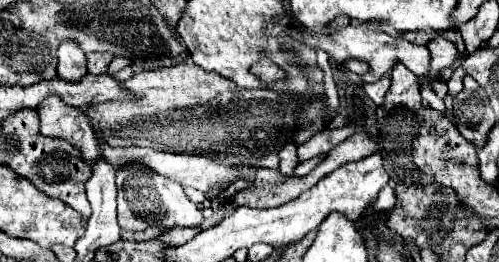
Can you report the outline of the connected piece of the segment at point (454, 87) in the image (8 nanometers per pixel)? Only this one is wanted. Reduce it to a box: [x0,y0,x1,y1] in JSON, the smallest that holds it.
[447,67,466,97]

